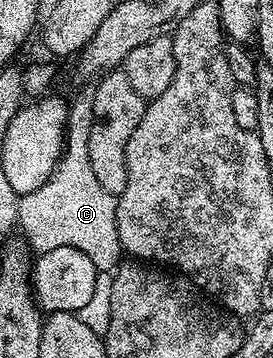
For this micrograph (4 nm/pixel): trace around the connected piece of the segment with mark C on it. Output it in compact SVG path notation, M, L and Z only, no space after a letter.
M85 88L70 104L69 115L66 121L65 149L61 152L61 161L57 170L39 187L39 191L20 194L18 203L17 225L25 232L24 240L34 254L40 255L47 251L55 251L55 247L75 247L75 251L83 251L89 256L91 263L99 271L113 271L123 260L123 250L120 245L119 229L117 223L117 197L103 191L95 170L91 168L91 151L88 150L90 142L91 125L94 123L94 88Z

